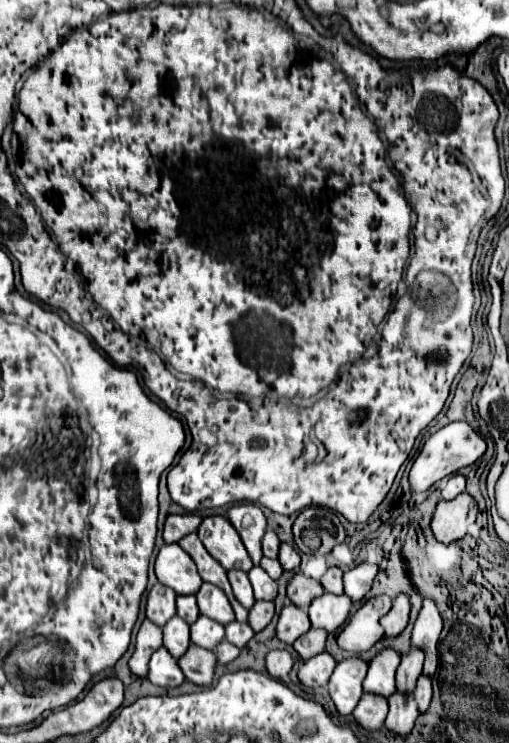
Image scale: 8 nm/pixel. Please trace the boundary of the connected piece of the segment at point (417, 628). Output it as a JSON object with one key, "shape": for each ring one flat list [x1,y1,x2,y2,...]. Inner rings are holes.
{"shape":[[424,599,424,605,420,609,420,615,414,623,414,631,412,631,412,647,420,647,426,653,426,661,424,661,424,673,434,675,436,667,438,667,438,639,442,633,444,621,442,615,436,607,434,599]]}

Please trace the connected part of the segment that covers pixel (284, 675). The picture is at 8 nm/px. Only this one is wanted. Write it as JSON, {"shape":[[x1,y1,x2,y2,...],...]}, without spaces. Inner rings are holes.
{"shape":[[274,649,266,655,266,669,274,679,280,679,280,681,288,679,292,665,294,665,294,659,286,649]]}

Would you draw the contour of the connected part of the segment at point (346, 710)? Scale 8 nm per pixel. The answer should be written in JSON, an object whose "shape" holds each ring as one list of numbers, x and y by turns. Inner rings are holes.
{"shape":[[348,657,340,661,330,677,328,691,340,715,350,715,362,695,362,681,368,663,360,657]]}

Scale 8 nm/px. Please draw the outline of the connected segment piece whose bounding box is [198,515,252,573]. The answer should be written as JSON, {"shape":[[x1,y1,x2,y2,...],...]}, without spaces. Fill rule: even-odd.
{"shape":[[222,515,204,517,198,529,198,537,208,549,208,553,216,561,220,561,220,565,226,571,242,569,248,573,252,569,252,559,248,557,238,531,234,529,232,523,228,523,226,517]]}

